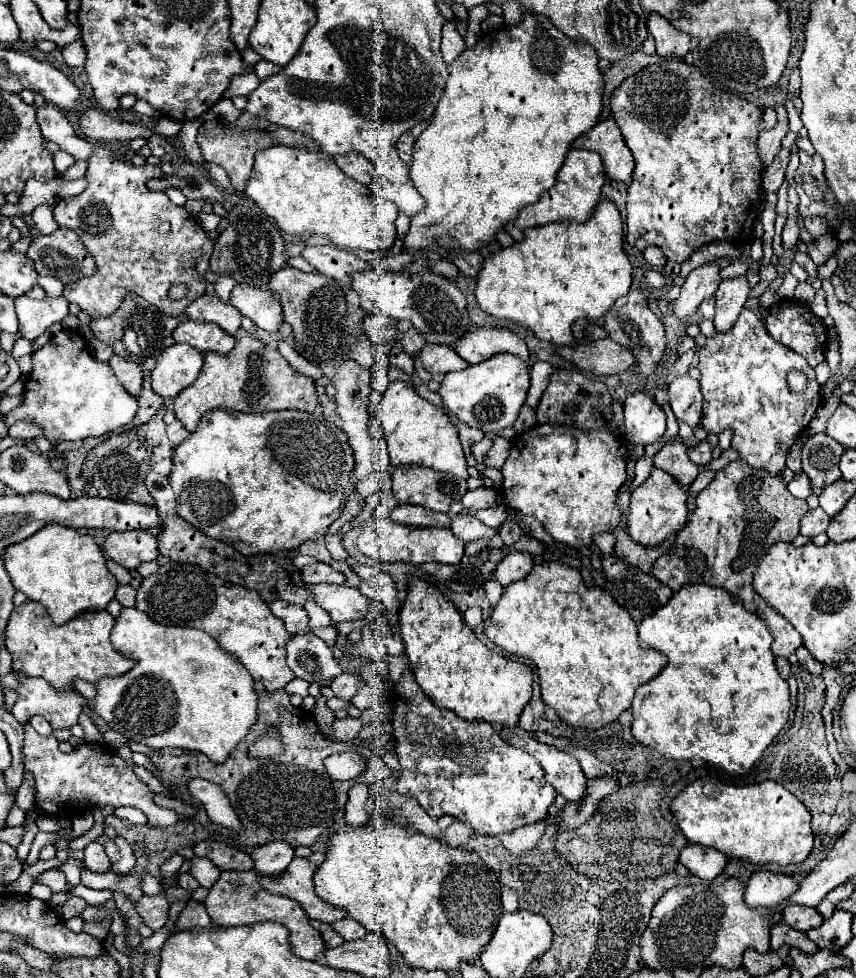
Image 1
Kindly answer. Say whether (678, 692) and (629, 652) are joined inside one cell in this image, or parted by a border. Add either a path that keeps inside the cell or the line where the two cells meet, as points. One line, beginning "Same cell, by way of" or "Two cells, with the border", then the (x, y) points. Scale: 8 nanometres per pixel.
Two cells, with the border (631, 708), (636, 690), (641, 685), (657, 677), (668, 663), (667, 656), (664, 656), (660, 651), (643, 647), (639, 643), (638, 624)

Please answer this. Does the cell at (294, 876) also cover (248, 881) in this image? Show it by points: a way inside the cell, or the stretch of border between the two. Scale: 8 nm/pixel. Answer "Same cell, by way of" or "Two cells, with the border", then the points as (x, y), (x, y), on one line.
Two cells, with the border (260, 876), (259, 881), (263, 889), (266, 889), (269, 893), (282, 895), (296, 901), (310, 920)

